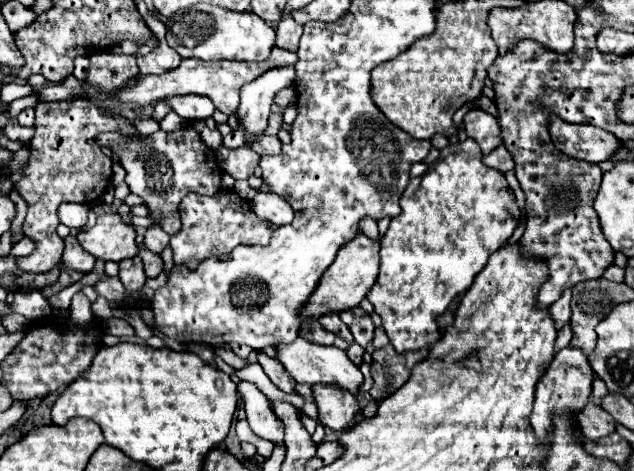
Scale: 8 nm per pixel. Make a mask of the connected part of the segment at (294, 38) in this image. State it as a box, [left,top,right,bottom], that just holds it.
[276,16,302,52]

